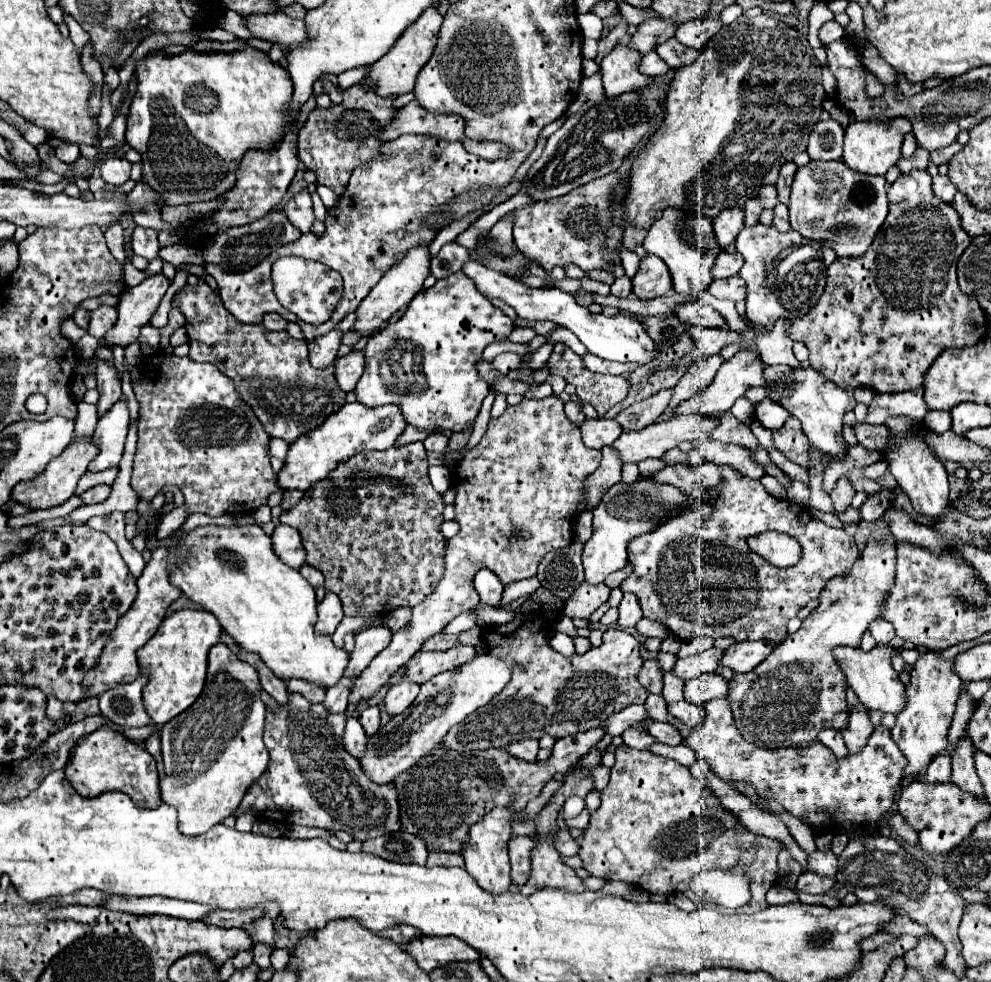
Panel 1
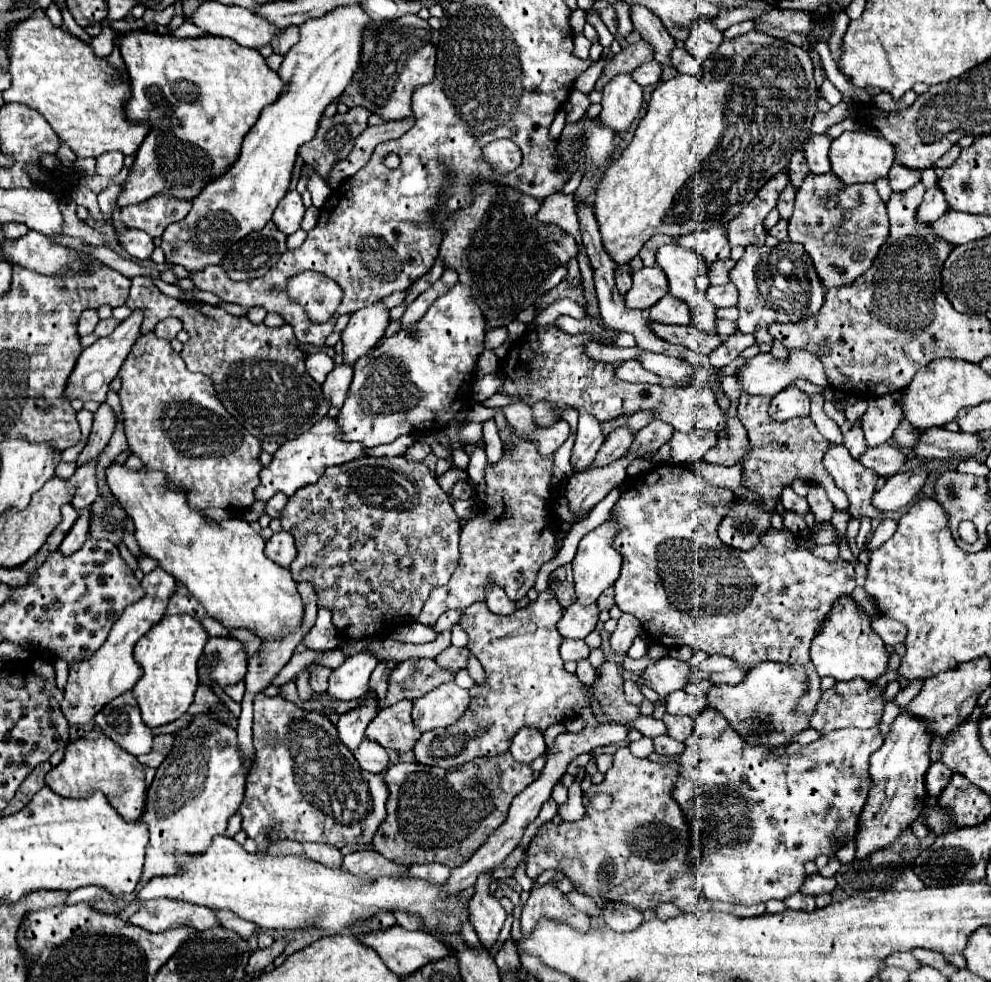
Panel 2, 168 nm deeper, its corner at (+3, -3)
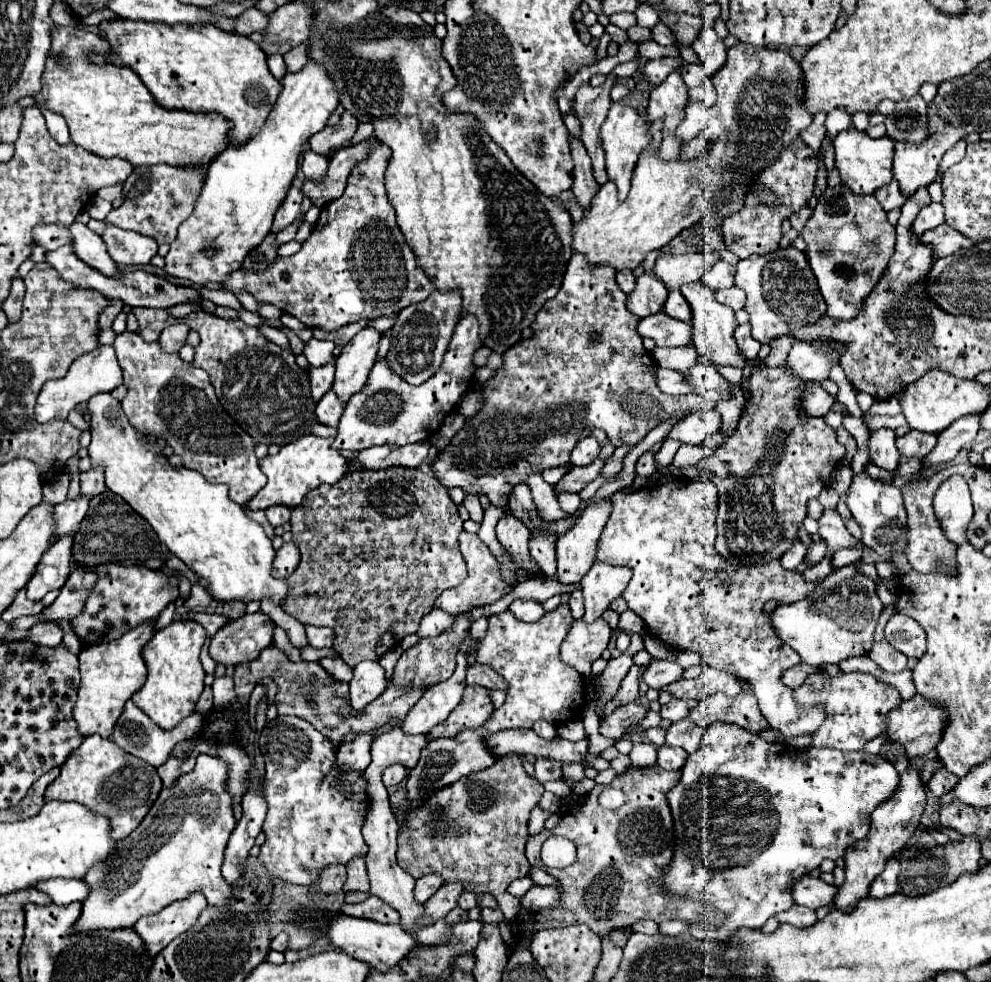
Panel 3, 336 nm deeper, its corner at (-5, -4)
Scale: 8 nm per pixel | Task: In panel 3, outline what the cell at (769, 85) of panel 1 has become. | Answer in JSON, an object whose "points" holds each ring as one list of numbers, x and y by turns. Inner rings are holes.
{"points":[[738,42,728,50,726,64,714,74,714,88,718,94,718,100,714,106,706,108,700,102,690,102,686,106,686,118,676,128,676,138,680,142,690,142,698,134,706,134,714,138,712,150,706,158,696,162,664,162,658,158,658,146,662,142,662,120,654,122,650,126,652,142,642,152,634,174,632,174,632,188,624,202,618,202,616,198,616,186,612,182,606,182,596,196,592,198,588,210,584,210,584,216,580,222,572,224,572,250,586,256,586,260,594,266,614,266,616,270,630,268,642,264,644,256,650,250,664,248,682,228,690,228,698,224,704,216,716,218,722,222,732,212,738,212,744,206,744,196,748,194,750,184,754,182,754,176,758,172,772,164,778,156,778,152,796,140,800,132,812,122,812,116,802,108,802,70,798,68,798,62,782,52,772,48,758,48,750,44]]}

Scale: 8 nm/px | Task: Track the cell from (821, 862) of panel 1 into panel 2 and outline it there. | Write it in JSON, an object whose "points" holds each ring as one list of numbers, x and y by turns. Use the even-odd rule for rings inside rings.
{"points":[[812,873,812,875,808,875,806,877,806,881,804,881,804,885,802,885,802,893,806,893,806,895,820,895,820,893,830,893,830,891,834,891,834,887,836,887,836,879,834,877,822,877,820,873]]}

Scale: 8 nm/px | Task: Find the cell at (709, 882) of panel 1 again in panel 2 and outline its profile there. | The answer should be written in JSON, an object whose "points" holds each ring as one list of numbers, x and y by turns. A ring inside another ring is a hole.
{"points":[[702,709,696,717,696,727,694,733,686,739,686,749,682,753,682,775,680,781,674,789,674,799,680,803,680,807,684,809,692,833,696,837,700,837,700,843,696,841,694,849,692,849,692,871,696,873,698,881,704,887,704,895,710,901,728,901,728,903,740,903,740,905,754,905,754,903,764,903,768,899,786,899,788,895,796,893,804,879,804,863,808,859,814,859,816,855,834,855,840,847,844,847,846,843,850,843,858,829,860,829,860,813,866,805,868,799,868,791,870,791,870,765,868,759,870,755,884,743,882,731,878,727,872,729,856,729,856,727,848,727,848,729,840,729,840,731,832,731,830,735,820,737,818,741,810,743,810,745,798,745,798,743,790,743,790,745,782,745,782,747,772,747,772,745,748,745,742,737,738,737,732,727,726,723,726,719,718,713,718,711,710,711,710,709]]}

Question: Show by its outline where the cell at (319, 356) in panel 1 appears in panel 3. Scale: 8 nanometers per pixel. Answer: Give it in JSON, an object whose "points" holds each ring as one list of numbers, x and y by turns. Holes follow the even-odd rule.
{"points":[[320,366,320,368,310,368,310,392,314,396,314,402,318,402,334,382,334,366]]}

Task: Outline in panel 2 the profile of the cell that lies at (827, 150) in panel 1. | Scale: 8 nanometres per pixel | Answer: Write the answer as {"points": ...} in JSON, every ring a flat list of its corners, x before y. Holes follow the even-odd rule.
{"points":[[822,133,822,135,812,135,808,143,804,145,804,159,810,167,812,173,828,173,830,171,830,143,832,137]]}

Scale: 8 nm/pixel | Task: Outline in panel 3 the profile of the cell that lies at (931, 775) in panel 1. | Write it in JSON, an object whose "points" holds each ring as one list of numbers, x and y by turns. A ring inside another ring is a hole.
{"points":[[942,768,942,770,938,770,938,772,932,774,932,778,926,782,926,788,928,788,936,798,940,798,940,796,948,794,948,792,954,788,956,782,958,782,958,778,956,778,954,774,946,772,946,768]]}

